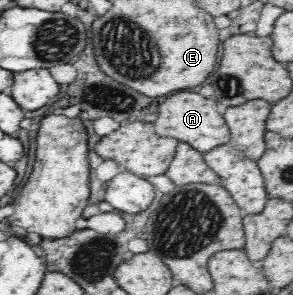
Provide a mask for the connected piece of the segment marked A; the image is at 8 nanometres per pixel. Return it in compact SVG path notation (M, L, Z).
M181 91L165 99L159 109L159 117L154 121L154 128L157 135L161 137L171 137L191 145L193 149L201 153L207 153L214 147L227 144L230 141L230 129L221 115L217 111L217 103L211 99L201 97L199 93L191 91Z

